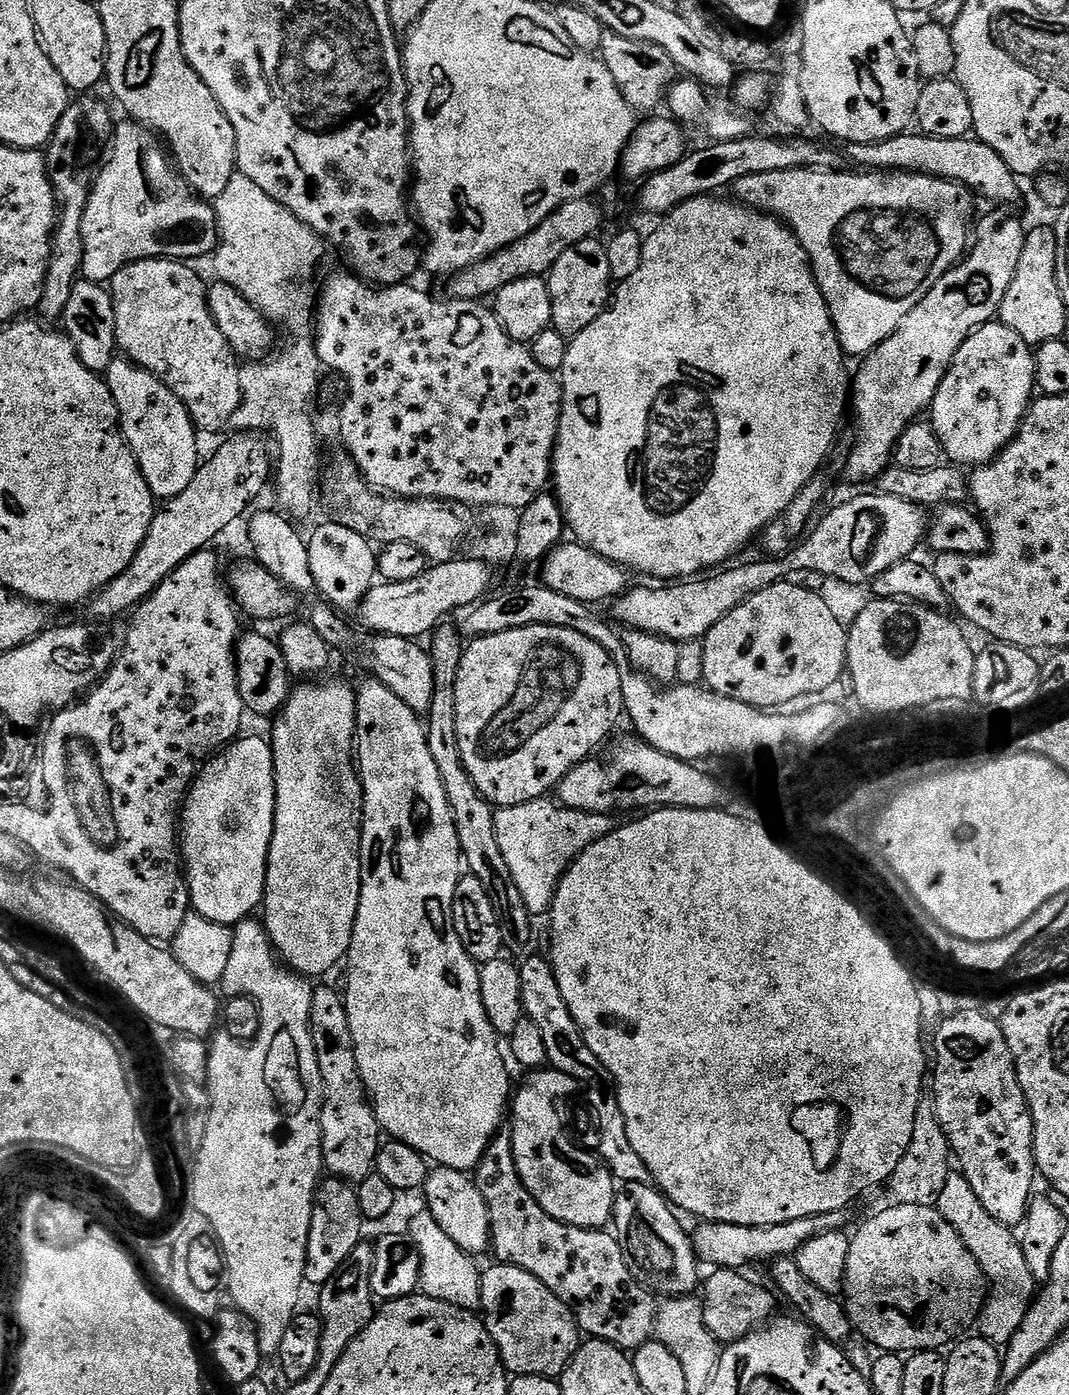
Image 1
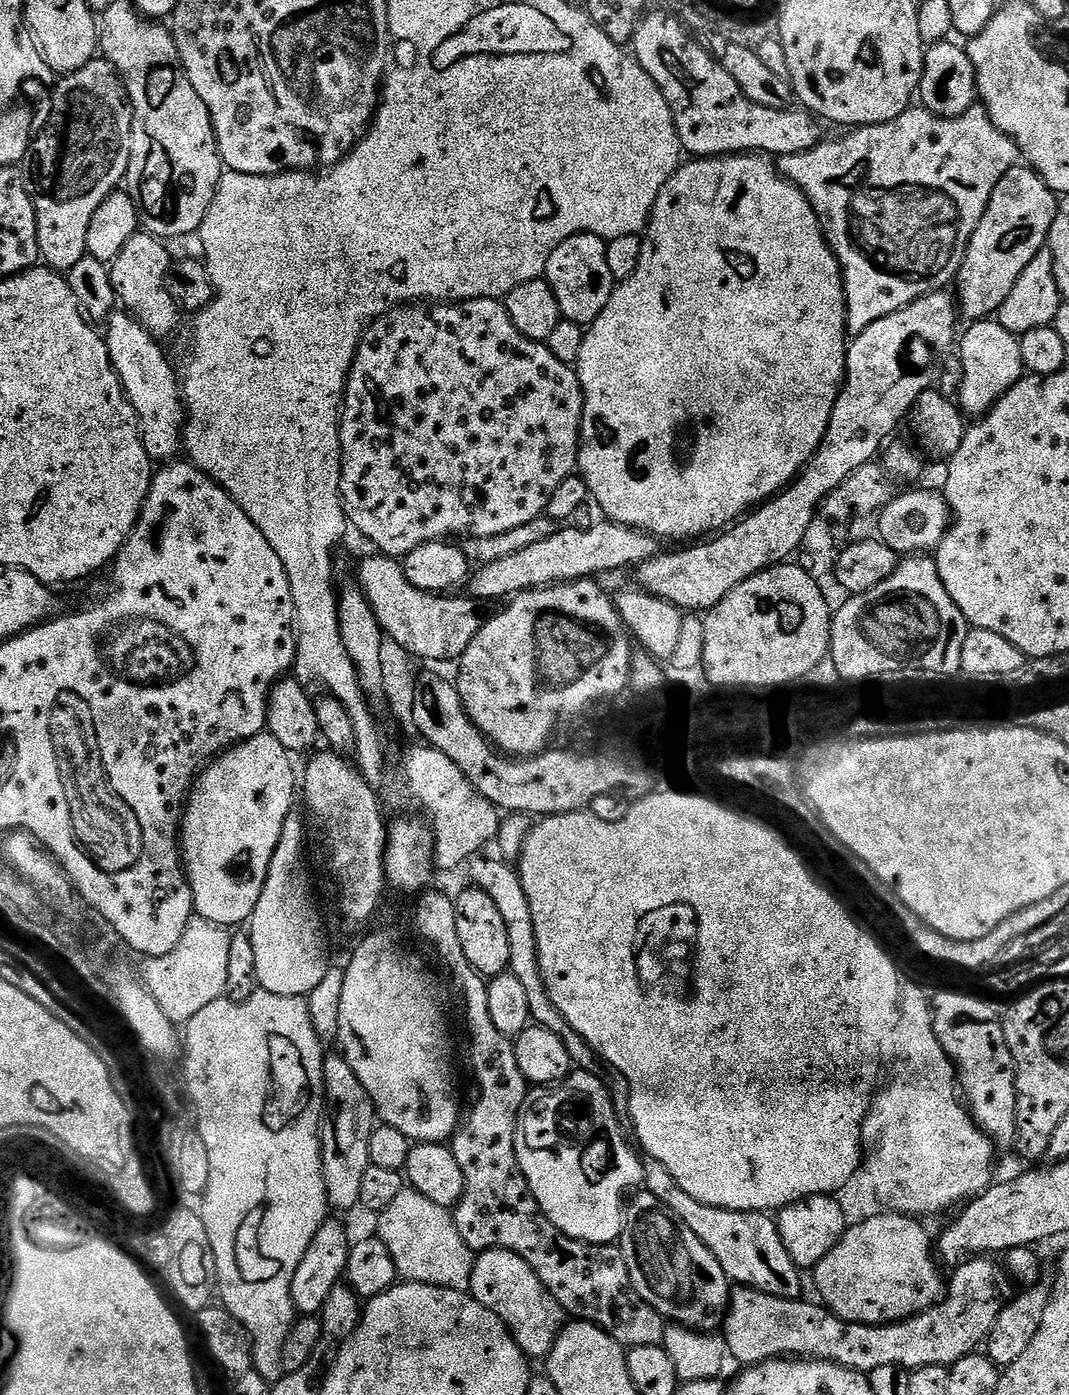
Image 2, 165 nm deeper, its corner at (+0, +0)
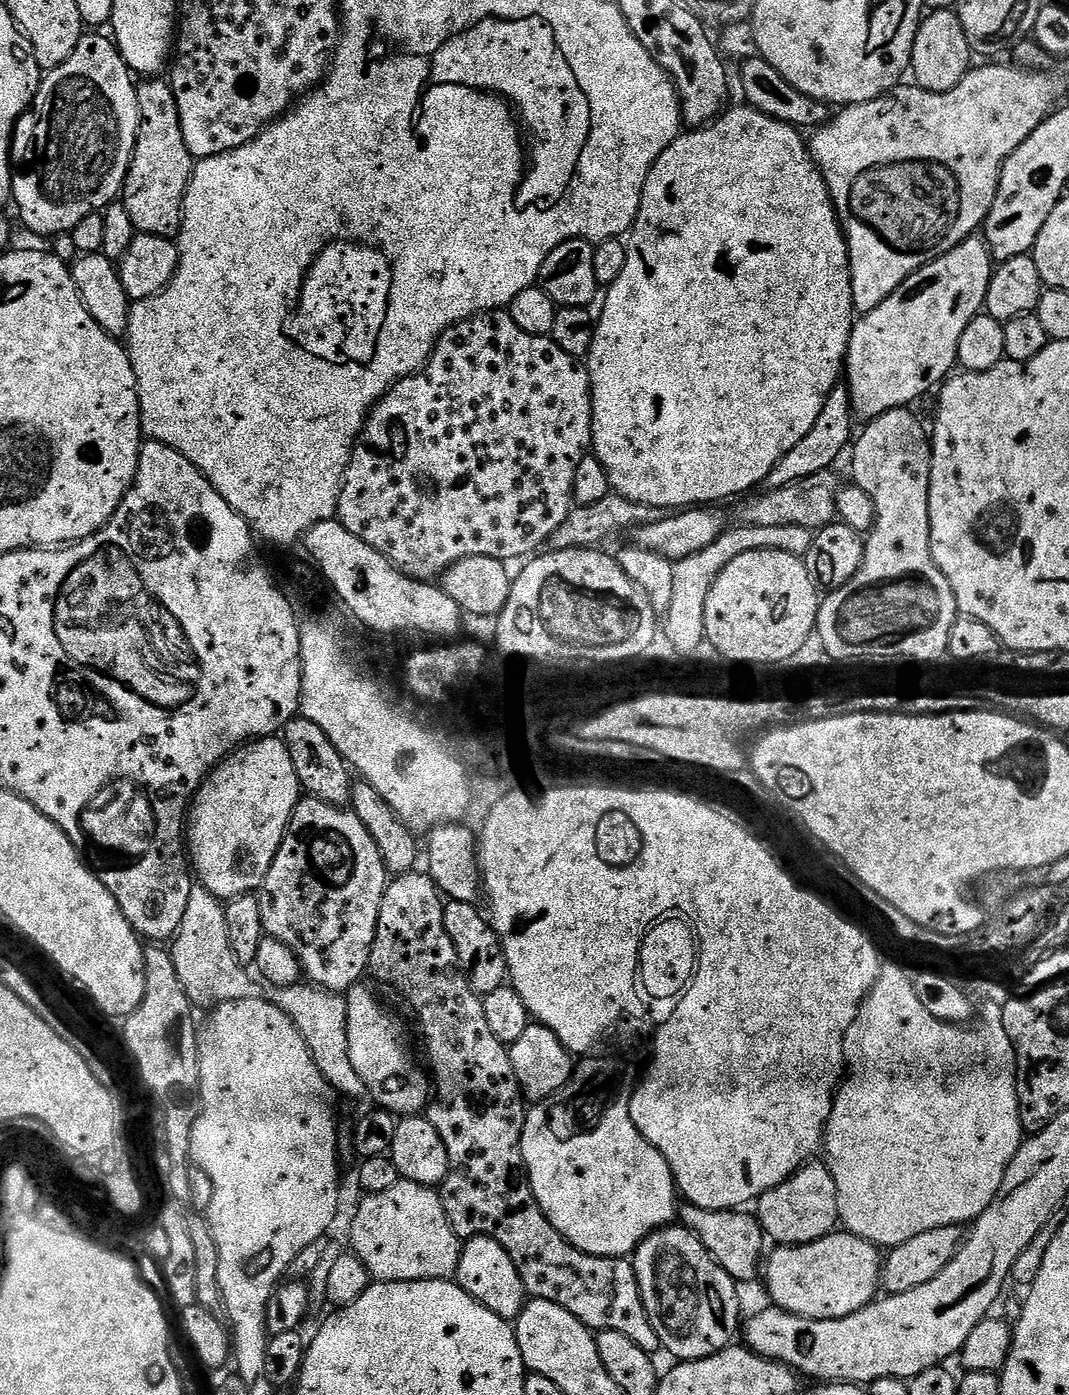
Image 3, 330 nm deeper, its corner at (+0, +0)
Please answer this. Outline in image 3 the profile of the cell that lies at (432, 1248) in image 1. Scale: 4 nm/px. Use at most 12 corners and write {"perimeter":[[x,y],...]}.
{"perimeter":[[435,1187],[363,1198],[351,1251],[373,1281],[455,1277]]}

